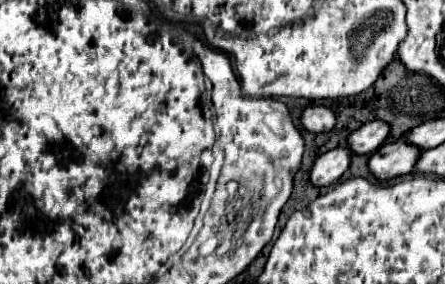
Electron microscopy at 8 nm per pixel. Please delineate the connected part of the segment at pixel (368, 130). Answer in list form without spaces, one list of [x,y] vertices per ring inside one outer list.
[[[384,121],[364,123],[360,129],[356,129],[354,133],[350,133],[348,147],[356,155],[374,153],[384,143],[384,139],[388,137],[388,133],[390,133],[390,125],[386,125]]]

